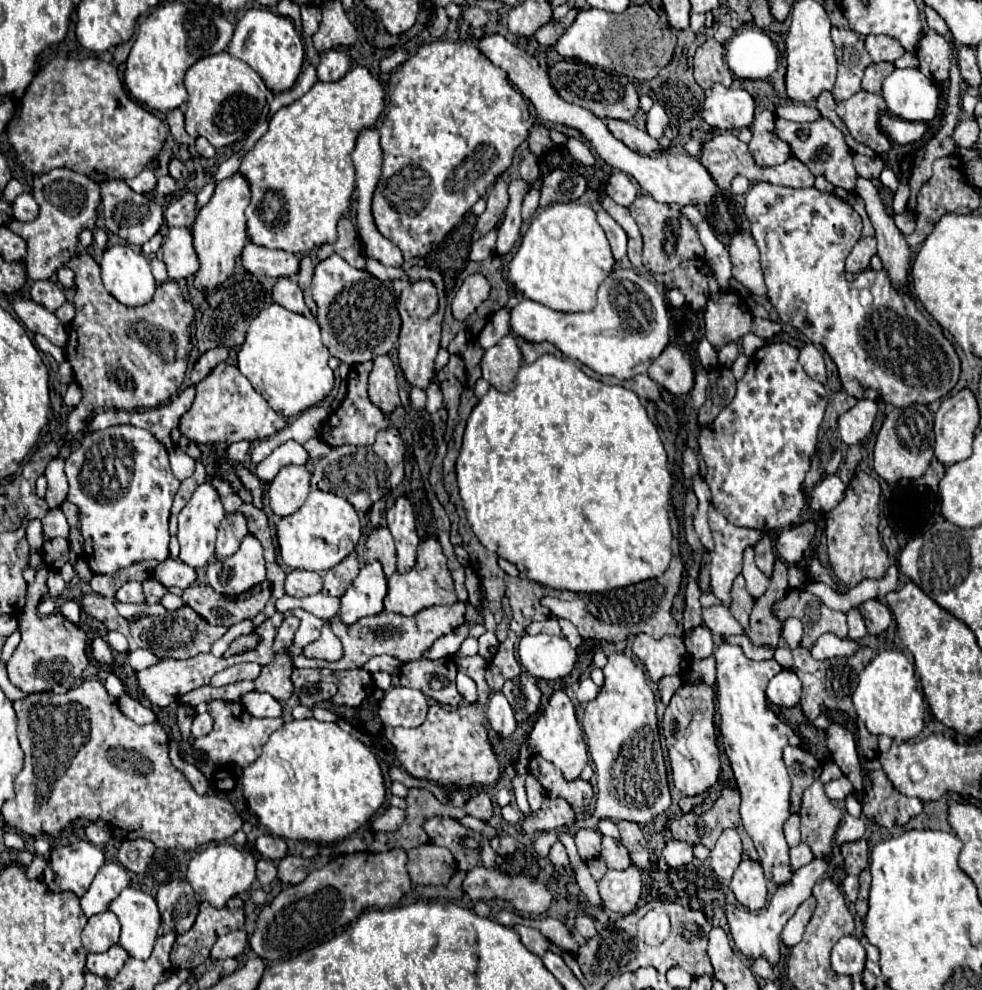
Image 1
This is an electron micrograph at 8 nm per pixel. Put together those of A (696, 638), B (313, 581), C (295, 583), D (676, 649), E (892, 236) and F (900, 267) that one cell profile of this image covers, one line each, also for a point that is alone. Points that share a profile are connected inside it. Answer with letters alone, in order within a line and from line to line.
A
B C
D
E F

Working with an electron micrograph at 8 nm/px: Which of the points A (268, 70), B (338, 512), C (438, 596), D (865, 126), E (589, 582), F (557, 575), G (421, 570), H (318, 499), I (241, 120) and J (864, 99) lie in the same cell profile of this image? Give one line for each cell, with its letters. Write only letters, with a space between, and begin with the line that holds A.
A
B H
C G
D J
E F
I

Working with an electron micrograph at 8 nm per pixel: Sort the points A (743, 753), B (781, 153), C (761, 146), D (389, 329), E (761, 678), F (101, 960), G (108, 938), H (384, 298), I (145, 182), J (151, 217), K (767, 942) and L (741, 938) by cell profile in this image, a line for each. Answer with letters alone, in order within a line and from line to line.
A E
B C
D H
F
G
I
J
K L

